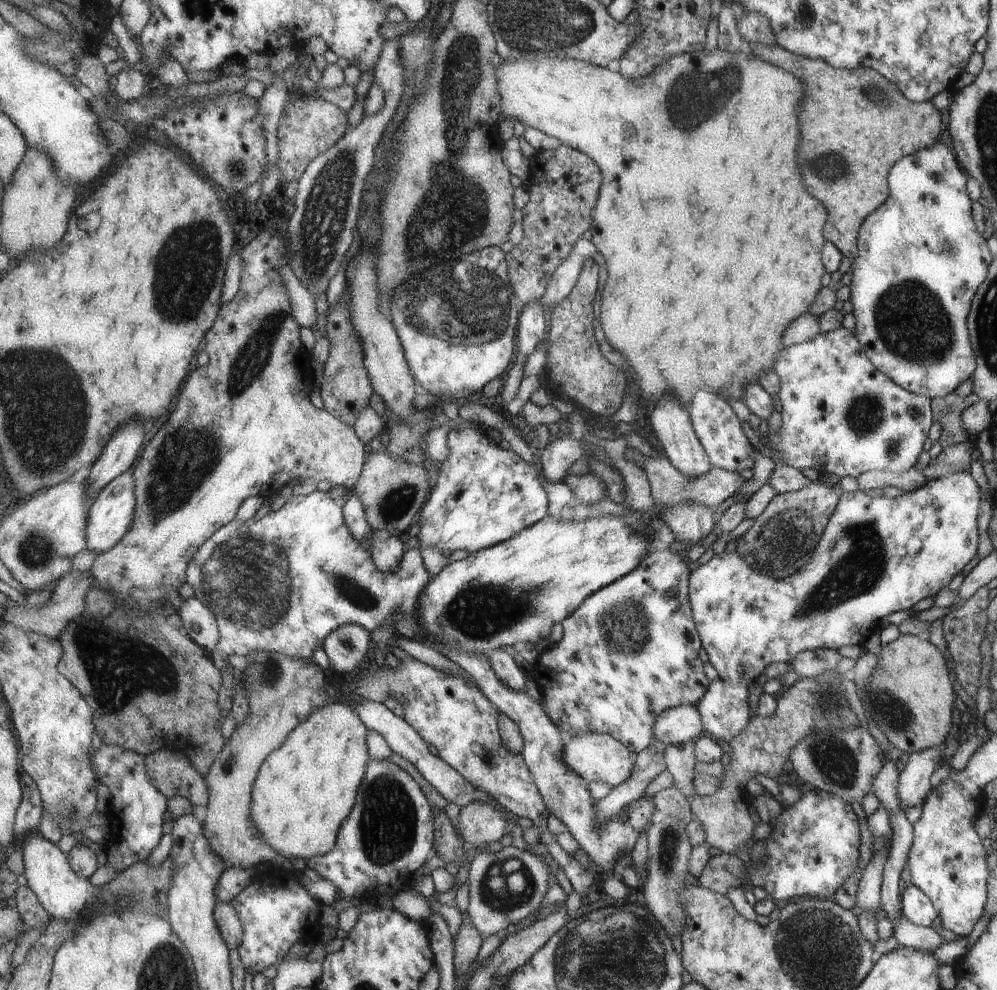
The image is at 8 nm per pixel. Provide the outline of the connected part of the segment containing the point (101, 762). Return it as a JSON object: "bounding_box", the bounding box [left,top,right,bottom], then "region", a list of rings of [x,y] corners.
{"bounding_box":[93,744,169,874],"region":[[[101,744],[93,750],[93,764],[95,772],[103,786],[109,788],[109,808],[107,808],[107,822],[109,822],[109,842],[107,846],[107,862],[119,874],[127,868],[147,862],[153,848],[159,846],[163,838],[163,818],[167,812],[169,796],[159,790],[155,780],[149,774],[147,756],[139,752],[129,752],[117,744]]]}

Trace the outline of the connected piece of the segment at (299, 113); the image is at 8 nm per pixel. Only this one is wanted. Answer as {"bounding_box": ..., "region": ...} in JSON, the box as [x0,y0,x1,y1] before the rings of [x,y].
{"bounding_box":[277,96,351,188],"region":[[[299,96],[293,102],[287,102],[279,122],[279,148],[281,148],[281,162],[277,164],[281,176],[279,186],[283,188],[285,184],[299,182],[307,172],[307,168],[311,168],[311,164],[317,160],[317,156],[321,156],[323,152],[333,148],[339,140],[343,140],[349,130],[351,126],[347,112],[337,104],[307,96]]]}

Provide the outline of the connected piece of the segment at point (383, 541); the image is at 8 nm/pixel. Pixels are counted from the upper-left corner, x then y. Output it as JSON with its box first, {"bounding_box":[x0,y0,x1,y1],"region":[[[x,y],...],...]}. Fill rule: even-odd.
{"bounding_box":[371,530,407,572],"region":[[[377,530],[371,536],[371,558],[377,564],[377,570],[381,572],[399,572],[399,566],[403,566],[403,558],[407,556],[407,544],[405,536],[395,536],[387,530]]]}

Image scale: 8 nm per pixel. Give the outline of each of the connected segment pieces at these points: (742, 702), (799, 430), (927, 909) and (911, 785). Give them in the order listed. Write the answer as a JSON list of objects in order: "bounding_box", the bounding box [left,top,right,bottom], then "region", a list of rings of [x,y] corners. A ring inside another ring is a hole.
[{"bounding_box":[689,472,981,740],"region":[[[953,472],[953,474],[947,474],[947,476],[941,476],[941,478],[935,478],[935,480],[927,480],[923,486],[919,486],[917,490],[911,490],[911,492],[903,492],[895,498],[885,498],[885,496],[879,496],[879,498],[869,498],[867,494],[863,494],[861,490],[855,490],[855,492],[841,492],[839,496],[839,504],[833,512],[833,516],[829,518],[829,524],[825,526],[823,530],[823,536],[819,540],[819,544],[815,546],[811,558],[807,560],[807,564],[801,566],[799,572],[787,576],[787,578],[775,578],[775,576],[769,576],[765,572],[757,572],[753,570],[753,566],[747,562],[747,558],[743,554],[737,552],[737,548],[733,552],[727,552],[723,550],[721,554],[715,554],[711,560],[705,560],[703,564],[699,562],[699,566],[689,574],[689,602],[691,602],[691,608],[693,608],[693,620],[697,624],[697,632],[701,636],[701,644],[703,644],[703,650],[707,652],[709,656],[709,664],[715,668],[717,672],[717,680],[713,680],[705,692],[705,696],[695,704],[697,710],[699,710],[699,716],[701,716],[701,722],[703,722],[703,734],[711,736],[711,738],[717,738],[717,740],[733,740],[745,726],[747,722],[751,720],[749,718],[749,706],[747,706],[747,692],[749,692],[749,686],[753,686],[753,680],[763,674],[763,670],[773,664],[773,662],[785,662],[785,664],[791,664],[793,658],[799,654],[799,652],[805,652],[805,650],[839,650],[841,646],[855,646],[867,638],[869,634],[869,626],[873,622],[877,622],[881,616],[887,616],[891,612],[903,612],[903,610],[909,610],[915,602],[919,602],[921,598],[927,598],[927,596],[937,596],[947,584],[949,580],[975,556],[975,548],[977,548],[977,510],[979,510],[979,500],[981,500],[981,490],[977,486],[977,482],[967,474],[967,472]]]},{"bounding_box":[761,328,935,478],"region":[[[837,328],[833,332],[819,332],[807,342],[789,346],[777,354],[773,370],[779,376],[779,388],[775,388],[775,394],[781,402],[781,426],[775,434],[763,434],[761,444],[773,454],[771,460],[775,464],[801,472],[805,468],[813,468],[821,476],[835,474],[841,478],[857,478],[859,474],[871,470],[901,474],[911,470],[911,466],[917,462],[929,424],[935,416],[933,404],[927,400],[927,396],[917,396],[901,388],[887,374],[875,368],[853,332]]]},{"bounding_box":[901,886,937,928],"region":[[[915,886],[907,888],[903,892],[901,912],[903,912],[903,918],[907,918],[909,922],[913,922],[917,926],[923,926],[923,928],[931,928],[931,922],[937,918],[937,910],[933,908],[927,894],[923,894]]]},{"bounding_box":[897,746,945,812],"region":[[[945,746],[929,748],[923,752],[907,754],[903,756],[907,760],[905,768],[897,776],[897,796],[899,796],[899,806],[905,812],[907,808],[913,806],[923,806],[929,790],[929,776],[933,770],[937,770],[937,760],[941,760]]]}]

